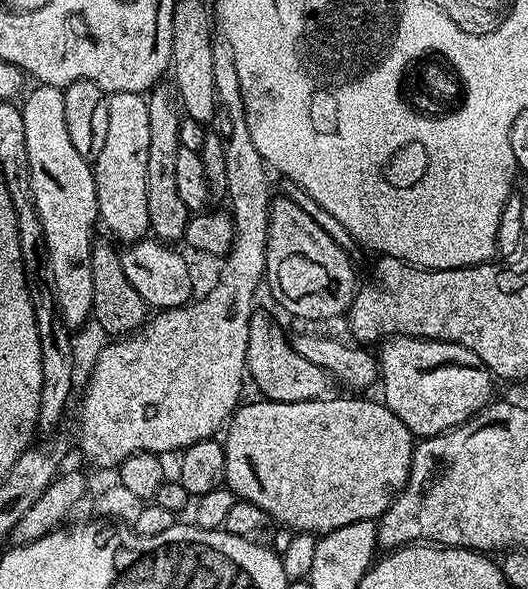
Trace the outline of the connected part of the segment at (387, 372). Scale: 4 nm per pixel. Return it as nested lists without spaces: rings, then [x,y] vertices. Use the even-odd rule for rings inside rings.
[[[388,336],[377,348],[379,375],[383,384],[382,403],[416,438],[437,436],[441,432],[450,432],[452,428],[471,420],[482,408],[492,403],[496,381],[491,371],[469,350],[460,344],[444,340],[422,340],[420,336]]]

